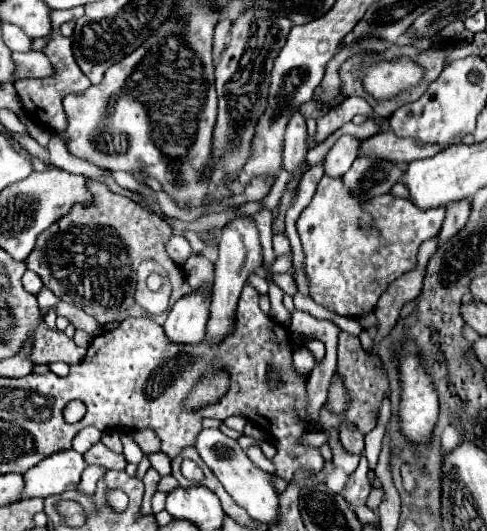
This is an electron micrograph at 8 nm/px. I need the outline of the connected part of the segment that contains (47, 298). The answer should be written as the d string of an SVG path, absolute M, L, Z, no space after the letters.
M41 289L41 293L37 295L37 301L39 301L39 309L41 309L41 317L47 315L49 309L55 309L55 305L59 303L59 299L49 291L49 289Z

